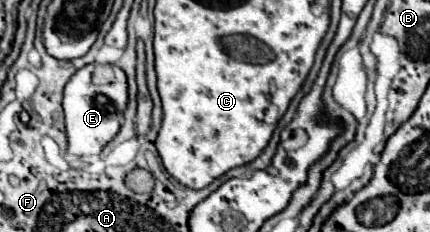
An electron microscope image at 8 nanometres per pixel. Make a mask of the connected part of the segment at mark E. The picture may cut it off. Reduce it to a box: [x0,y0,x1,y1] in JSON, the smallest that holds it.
[64,63,128,155]

